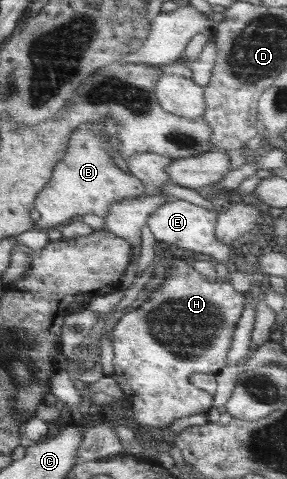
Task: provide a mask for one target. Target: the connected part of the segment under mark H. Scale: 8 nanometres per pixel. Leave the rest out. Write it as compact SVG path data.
M170 256L162 261L165 279L159 289L142 295L141 300L131 309L119 314L113 327L112 347L114 358L113 378L131 401L134 419L148 427L169 427L175 419L188 415L207 413L214 403L214 395L199 391L189 383L191 373L217 374L226 368L226 355L233 339L235 325L245 310L247 301L244 293L229 287L227 281L217 285L207 281L183 258Z

